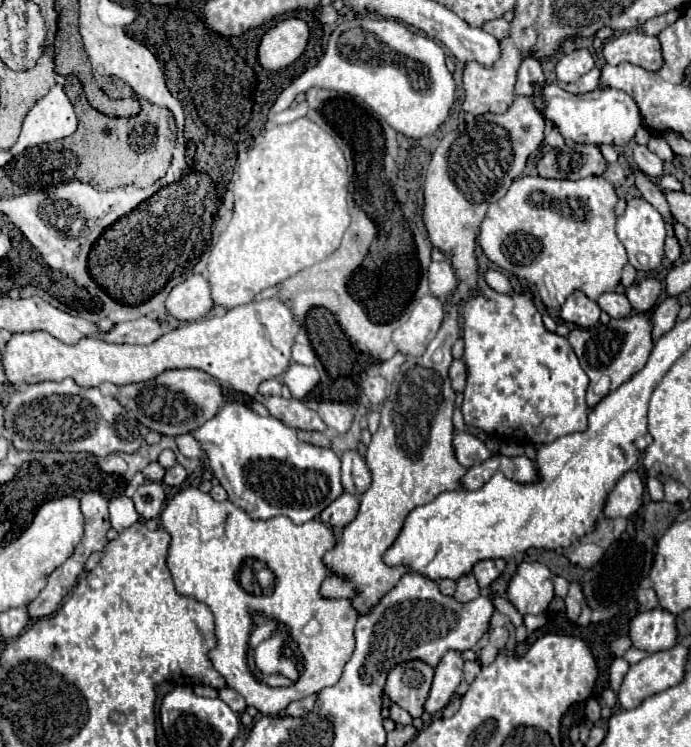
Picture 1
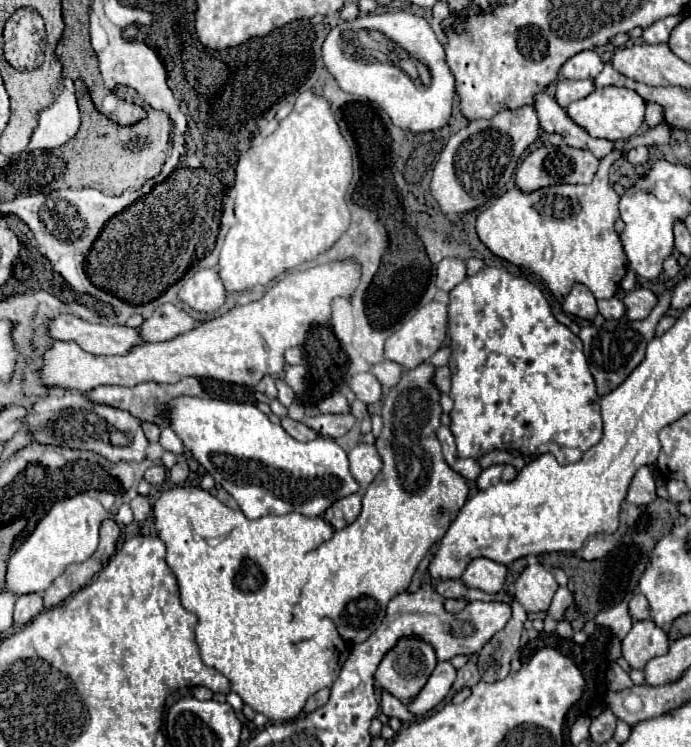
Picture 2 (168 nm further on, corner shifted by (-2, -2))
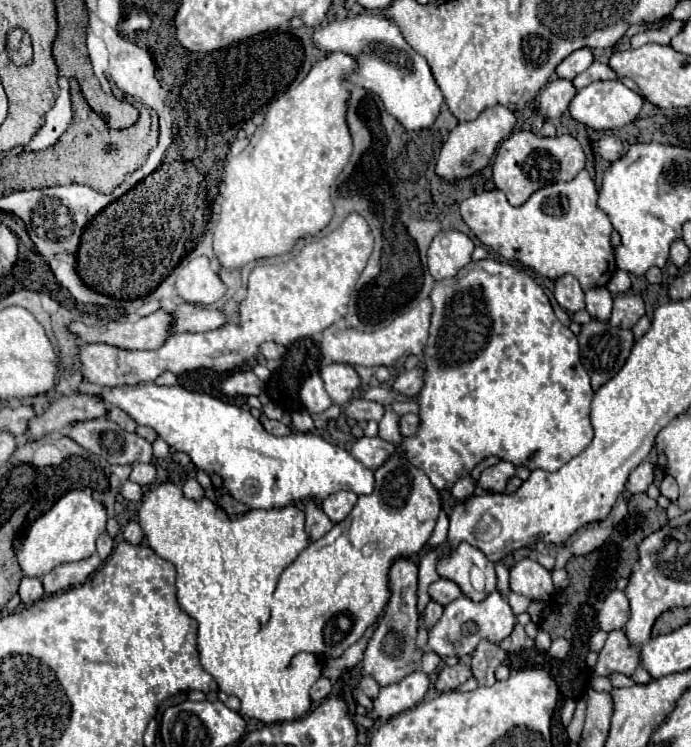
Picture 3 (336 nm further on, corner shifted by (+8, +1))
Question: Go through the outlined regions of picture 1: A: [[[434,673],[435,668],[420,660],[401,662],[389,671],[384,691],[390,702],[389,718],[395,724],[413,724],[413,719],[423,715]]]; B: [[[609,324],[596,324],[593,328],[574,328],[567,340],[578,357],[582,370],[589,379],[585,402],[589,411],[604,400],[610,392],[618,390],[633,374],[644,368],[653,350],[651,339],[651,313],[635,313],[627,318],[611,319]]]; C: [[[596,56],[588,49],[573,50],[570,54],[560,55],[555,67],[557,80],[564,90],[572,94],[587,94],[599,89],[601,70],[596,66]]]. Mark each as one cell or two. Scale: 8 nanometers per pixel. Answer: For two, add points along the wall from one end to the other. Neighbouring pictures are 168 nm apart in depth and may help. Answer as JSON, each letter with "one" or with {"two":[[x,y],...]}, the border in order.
{"A":{"two":[[390,703],[397,703],[413,718]]},"B":"one","C":{"two":[[595,67],[589,69],[575,81],[565,83],[562,86]]}}

